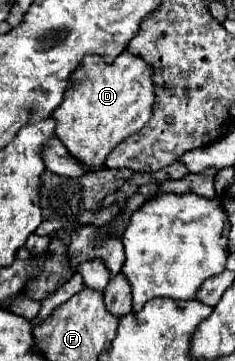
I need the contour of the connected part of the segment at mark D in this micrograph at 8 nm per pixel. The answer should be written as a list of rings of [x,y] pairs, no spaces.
[[[123,51],[113,65],[105,65],[105,61],[99,61],[95,55],[85,57],[81,69],[75,71],[63,103],[53,113],[55,135],[85,171],[95,173],[103,169],[107,155],[125,137],[137,133],[149,121],[153,101],[151,69],[147,69],[139,57]]]

